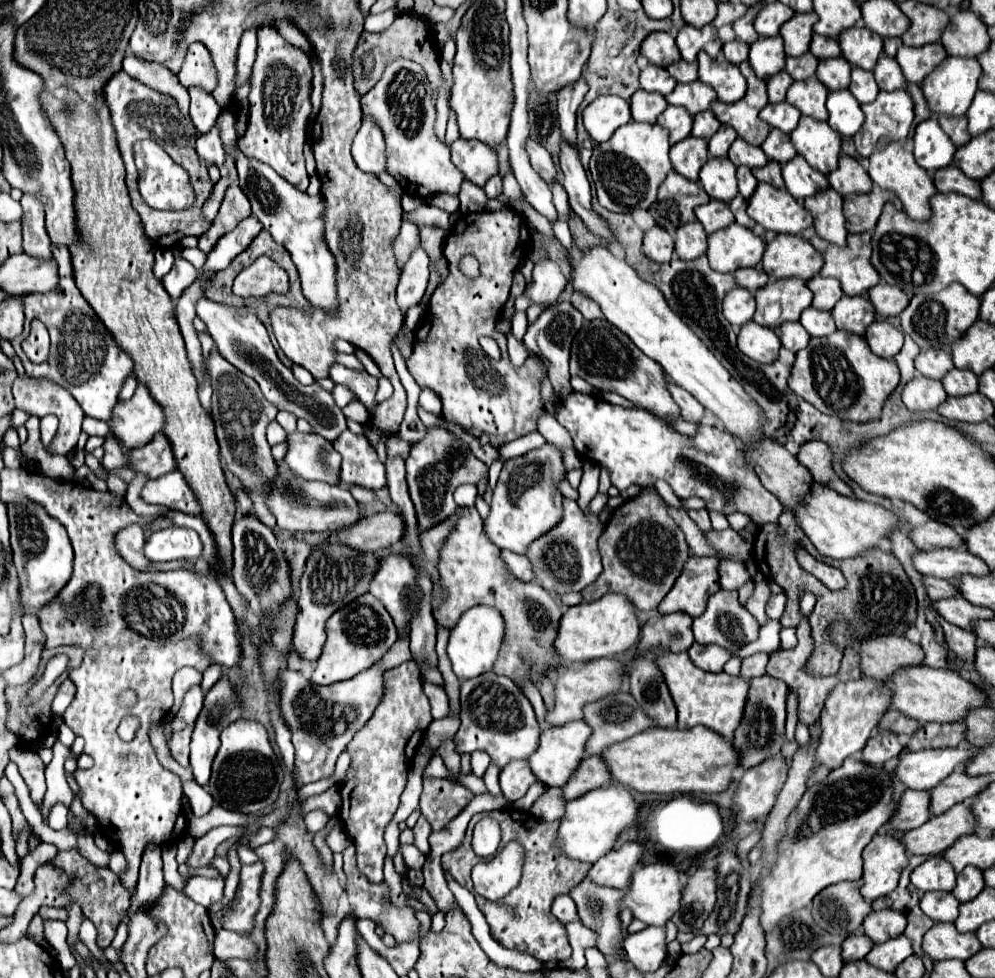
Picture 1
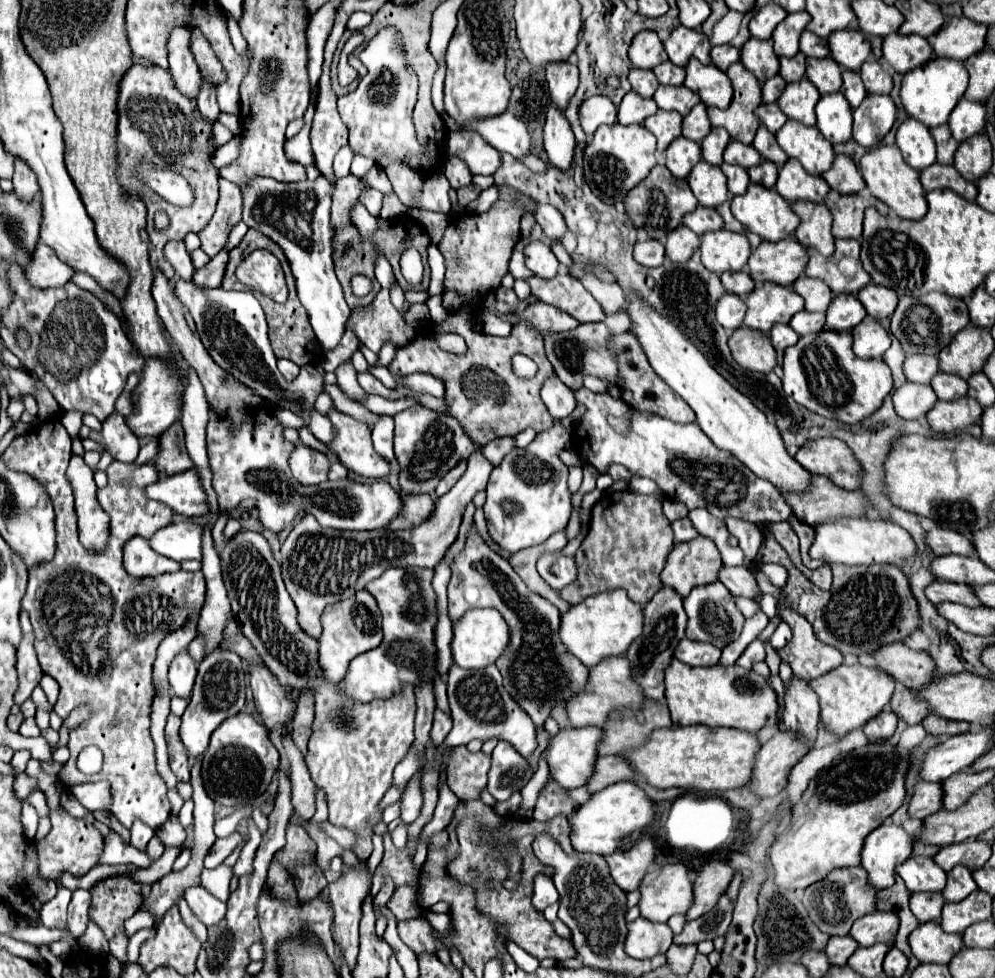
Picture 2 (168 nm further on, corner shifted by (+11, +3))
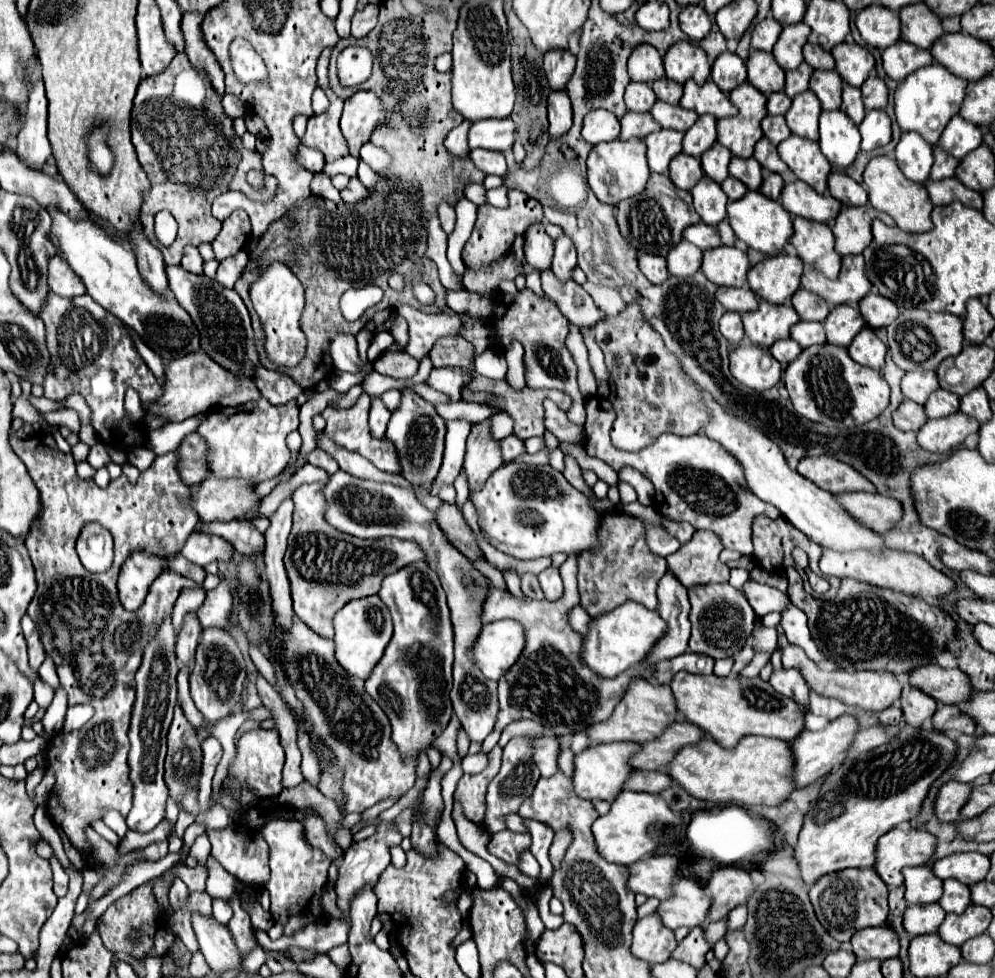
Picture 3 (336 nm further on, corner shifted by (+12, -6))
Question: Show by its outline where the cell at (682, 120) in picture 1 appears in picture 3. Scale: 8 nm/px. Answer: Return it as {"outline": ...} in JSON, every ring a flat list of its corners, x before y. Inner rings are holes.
{"outline":[[660,129,650,133,644,143,648,147,648,165,654,173,668,173,668,163,674,155,682,151,682,131]]}

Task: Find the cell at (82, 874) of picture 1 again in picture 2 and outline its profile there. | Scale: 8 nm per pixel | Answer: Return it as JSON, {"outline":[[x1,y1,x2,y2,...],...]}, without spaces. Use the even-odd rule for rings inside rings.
{"outline":[[117,876,117,878,107,878,99,882,95,888,91,888,91,908,89,908,89,918,105,932,105,936,111,940,115,934,123,930,123,922,131,918,143,904,143,884,135,882,127,876]]}

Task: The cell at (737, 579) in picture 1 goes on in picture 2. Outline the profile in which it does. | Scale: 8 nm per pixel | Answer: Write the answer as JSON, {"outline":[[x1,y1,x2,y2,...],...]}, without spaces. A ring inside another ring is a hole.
{"outline":[[723,566,719,572,719,580,729,588,733,596,743,596,749,600,757,600,759,596,759,584,753,576,753,572,745,566]]}

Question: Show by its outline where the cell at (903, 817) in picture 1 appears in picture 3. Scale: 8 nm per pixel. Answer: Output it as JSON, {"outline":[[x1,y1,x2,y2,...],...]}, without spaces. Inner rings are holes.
{"outline":[[944,783,938,789,936,801,934,801,934,815,938,817,938,821,942,823,954,823,958,821,960,809,964,807,964,803,968,801,972,785,970,783]]}

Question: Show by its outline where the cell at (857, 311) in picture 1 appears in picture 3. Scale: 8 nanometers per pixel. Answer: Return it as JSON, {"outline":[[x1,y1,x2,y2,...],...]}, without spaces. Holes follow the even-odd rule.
{"outline":[[836,305,824,319,824,327,828,343,848,347,864,327,864,319,854,305]]}

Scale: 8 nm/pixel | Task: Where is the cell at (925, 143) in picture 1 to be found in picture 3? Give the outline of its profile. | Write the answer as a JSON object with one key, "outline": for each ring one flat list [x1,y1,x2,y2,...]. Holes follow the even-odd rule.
{"outline":[[902,133,896,145,896,161,900,171,916,183,924,183,932,167,932,145,926,143,918,133]]}

